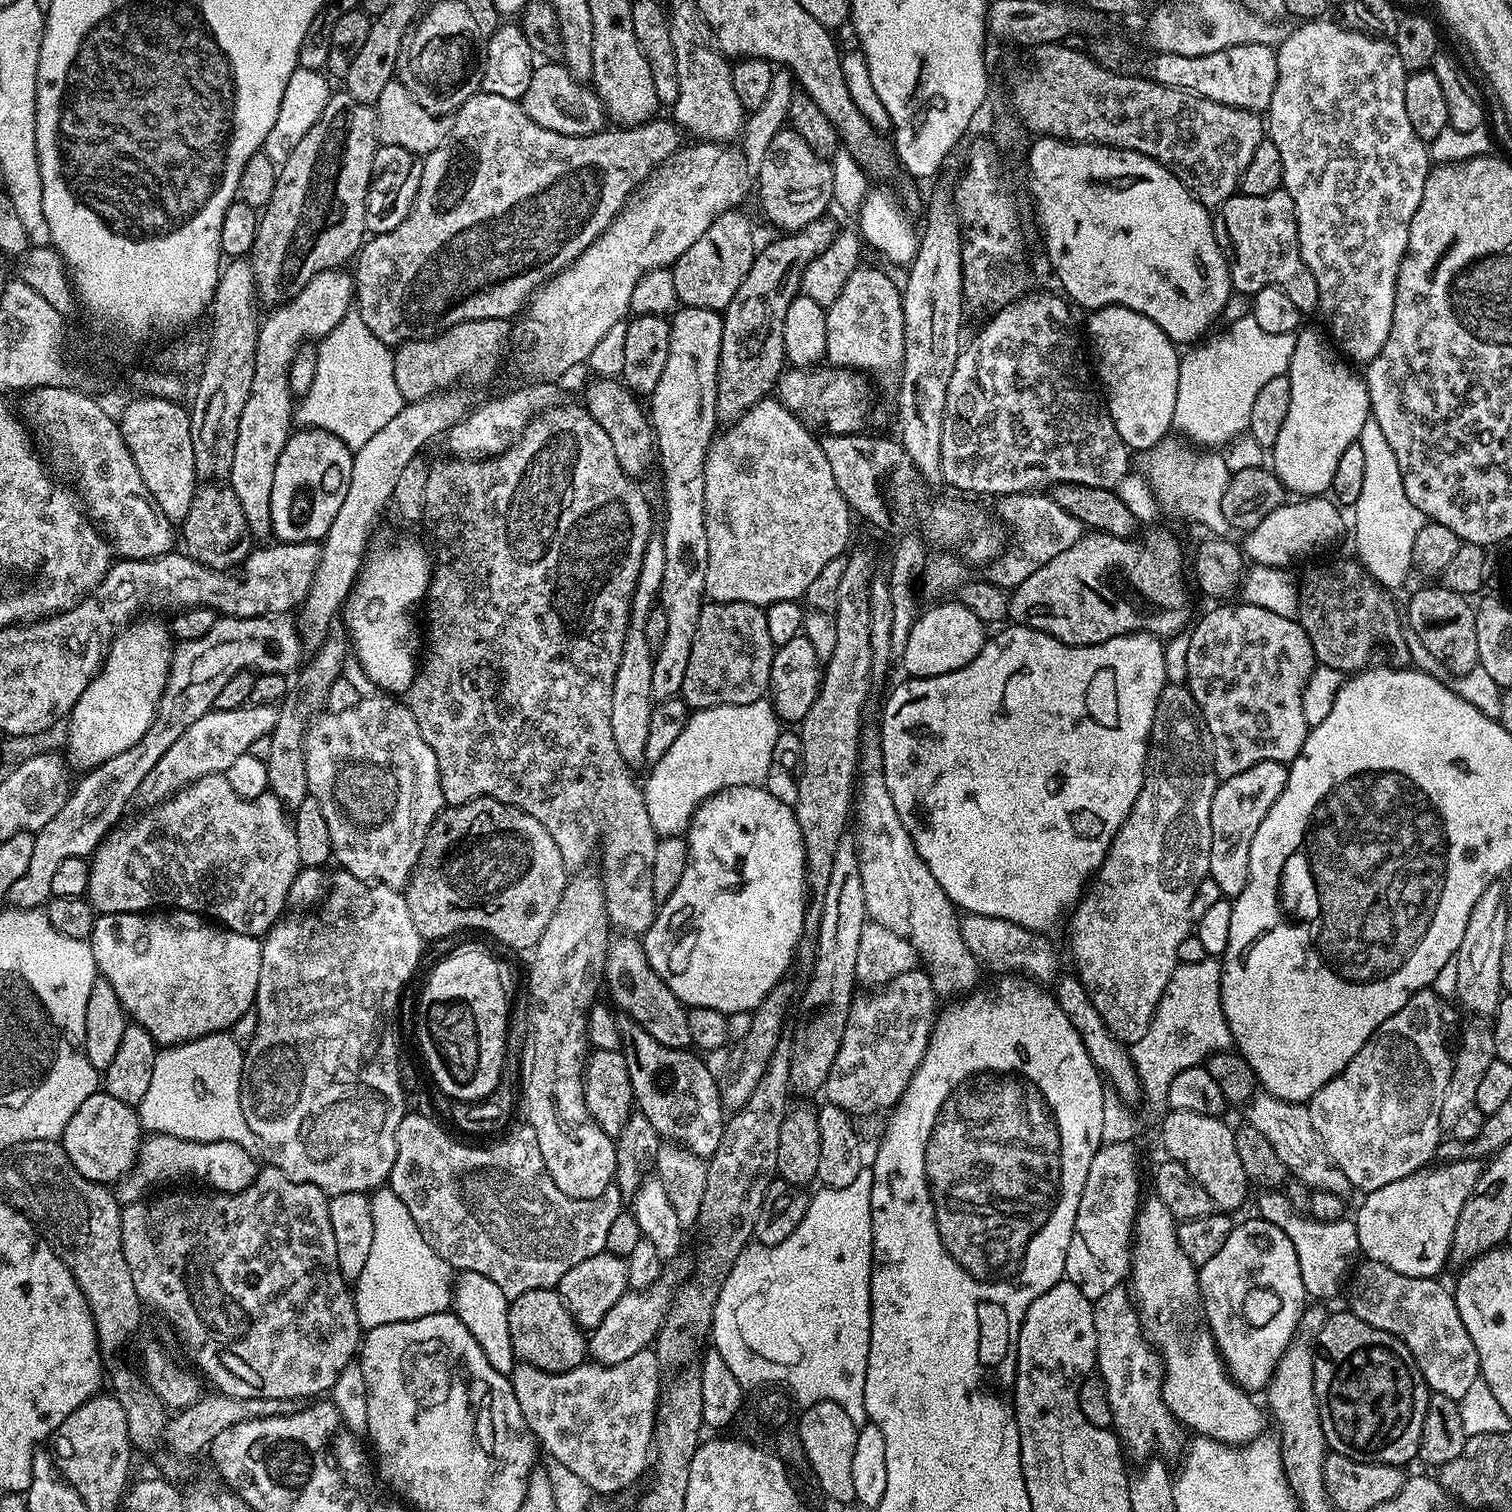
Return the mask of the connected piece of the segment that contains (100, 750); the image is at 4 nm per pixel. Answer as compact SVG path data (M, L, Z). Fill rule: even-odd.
M133 619L112 639L99 672L90 686L82 690L82 698L78 698L66 718L66 760L73 769L91 770L122 754L122 750L130 750L134 742L142 742L142 734L150 730L150 722L154 722L158 702L166 690L173 651L174 637L169 625L160 620Z

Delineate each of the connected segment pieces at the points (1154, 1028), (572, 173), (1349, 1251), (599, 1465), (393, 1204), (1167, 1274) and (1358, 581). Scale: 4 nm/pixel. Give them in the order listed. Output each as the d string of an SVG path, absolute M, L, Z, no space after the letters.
M1208 957L1202 962L1179 963L1146 1034L1129 1047L1143 1097L1154 1106L1165 1105L1175 1075L1201 1065L1216 1052L1229 1051L1233 1044L1221 1004L1221 961Z
M473 91L466 103L457 108L451 117L444 141L433 152L423 157L420 189L414 198L414 206L410 206L410 214L406 214L406 218L394 230L378 232L365 239L363 248L355 257L354 304L366 326L370 326L370 334L374 334L374 338L378 338L384 344L399 346L408 340L435 338L450 326L458 326L462 322L508 320L512 315L515 317L544 281L552 279L556 273L571 266L605 232L610 222L614 222L614 218L623 210L624 205L633 199L638 186L643 185L661 164L665 164L673 154L680 151L681 129L671 119L660 119L653 118L647 124L624 126L616 130L620 132L605 130L597 132L595 136L567 136L554 130L546 130L546 126L538 126L538 122L531 120L524 112L523 103L502 98L502 94Z
M1264 1190L1256 1200L1259 1219L1278 1226L1290 1238L1294 1254L1298 1254L1298 1266L1302 1270L1302 1286L1313 1301L1326 1302L1332 1296L1341 1295L1358 1257L1361 1255L1358 1230L1351 1219L1338 1222L1318 1222L1311 1216L1296 1213L1280 1190Z
M647 1348L617 1364L585 1362L565 1372L543 1372L529 1364L517 1363L510 1379L518 1406L522 1406L522 1414L537 1445L543 1451L545 1448L551 1459L574 1470L592 1490L616 1492L630 1484L628 1475L639 1470L642 1452L647 1448L649 1451L650 1425L656 1419L656 1401L662 1387L660 1375L662 1369L655 1351Z
M381 1186L371 1193L372 1217L374 1218L374 1243L370 1246L370 1258L362 1274L354 1282L354 1299L356 1313L361 1329L374 1326L386 1326L390 1322L406 1322L414 1318L422 1318L430 1314L446 1312L452 1306L452 1289L454 1287L454 1269L448 1265L422 1238L422 1230L418 1230L418 1222L410 1218L410 1210L398 1194L394 1194L391 1186Z
M1155 1198L1145 1199L1141 1203L1140 1211L1136 1214L1136 1227L1132 1238L1132 1271L1130 1273L1130 1292L1134 1297L1134 1303L1137 1312L1140 1314L1140 1327L1144 1329L1144 1334L1148 1338L1149 1344L1160 1353L1160 1359L1164 1361L1164 1385L1162 1386L1162 1398L1166 1402L1166 1406L1174 1414L1174 1418L1184 1425L1189 1433L1196 1436L1205 1436L1211 1440L1217 1440L1220 1444L1231 1444L1233 1446L1243 1446L1249 1444L1251 1440L1255 1440L1257 1436L1265 1431L1264 1416L1266 1420L1266 1412L1263 1407L1260 1408L1255 1404L1253 1397L1245 1392L1243 1388L1239 1388L1232 1380L1232 1376L1228 1373L1228 1368L1224 1365L1224 1359L1220 1357L1220 1351L1216 1349L1216 1343L1211 1332L1207 1327L1200 1326L1196 1328L1196 1316L1198 1320L1198 1305L1200 1299L1200 1278L1198 1275L1197 1265L1190 1262L1190 1258L1186 1258L1182 1246L1178 1246L1178 1234L1176 1233L1177 1220L1170 1214L1170 1210L1166 1210L1166 1206L1161 1200Z
M1355 559L1308 572L1298 584L1298 622L1310 638L1317 661L1325 668L1355 674L1373 666L1407 668L1412 664L1404 637L1402 612L1392 601L1393 593L1380 586Z

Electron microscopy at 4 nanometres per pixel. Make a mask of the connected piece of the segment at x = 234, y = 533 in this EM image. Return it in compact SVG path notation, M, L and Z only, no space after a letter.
M204 482L197 487L196 493L190 502L190 514L186 514L186 518L182 522L182 528L184 528L183 551L187 555L193 556L200 564L219 572L239 568L248 553L253 551L254 548L254 537L247 526L242 506L238 504L238 497L234 494L234 490L224 482Z

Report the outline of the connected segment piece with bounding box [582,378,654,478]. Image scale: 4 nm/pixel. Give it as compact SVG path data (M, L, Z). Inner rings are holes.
M616 378L589 379L588 389L584 392L583 407L587 408L594 422L606 430L610 437L610 446L614 446L614 454L618 454L618 466L627 476L641 478L654 464L654 433L649 417L640 409L637 397L624 387Z

